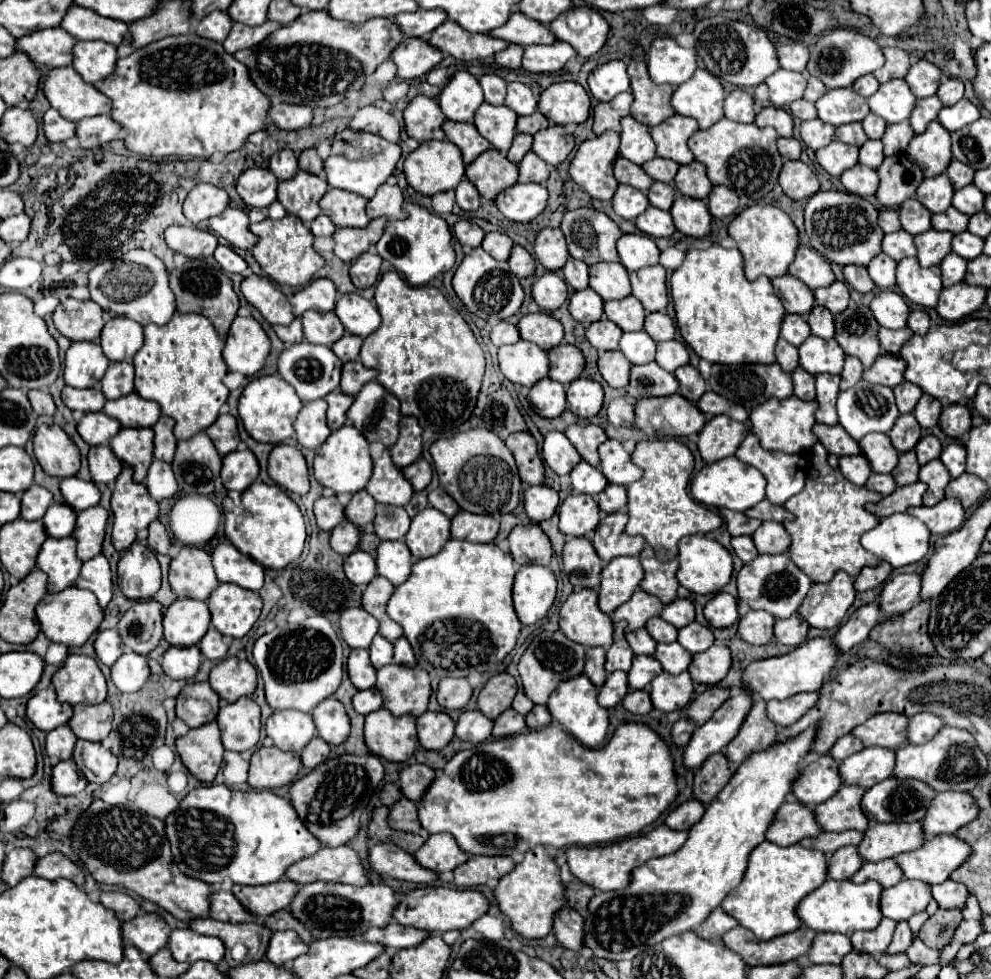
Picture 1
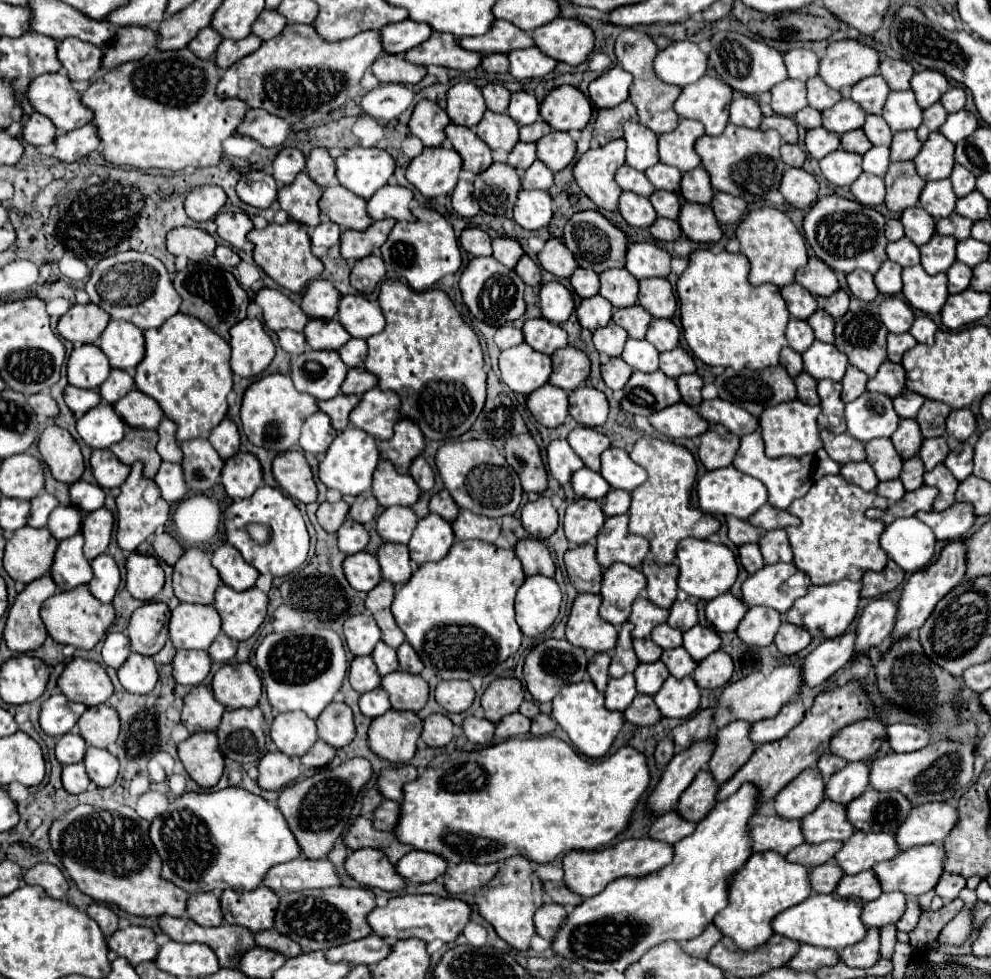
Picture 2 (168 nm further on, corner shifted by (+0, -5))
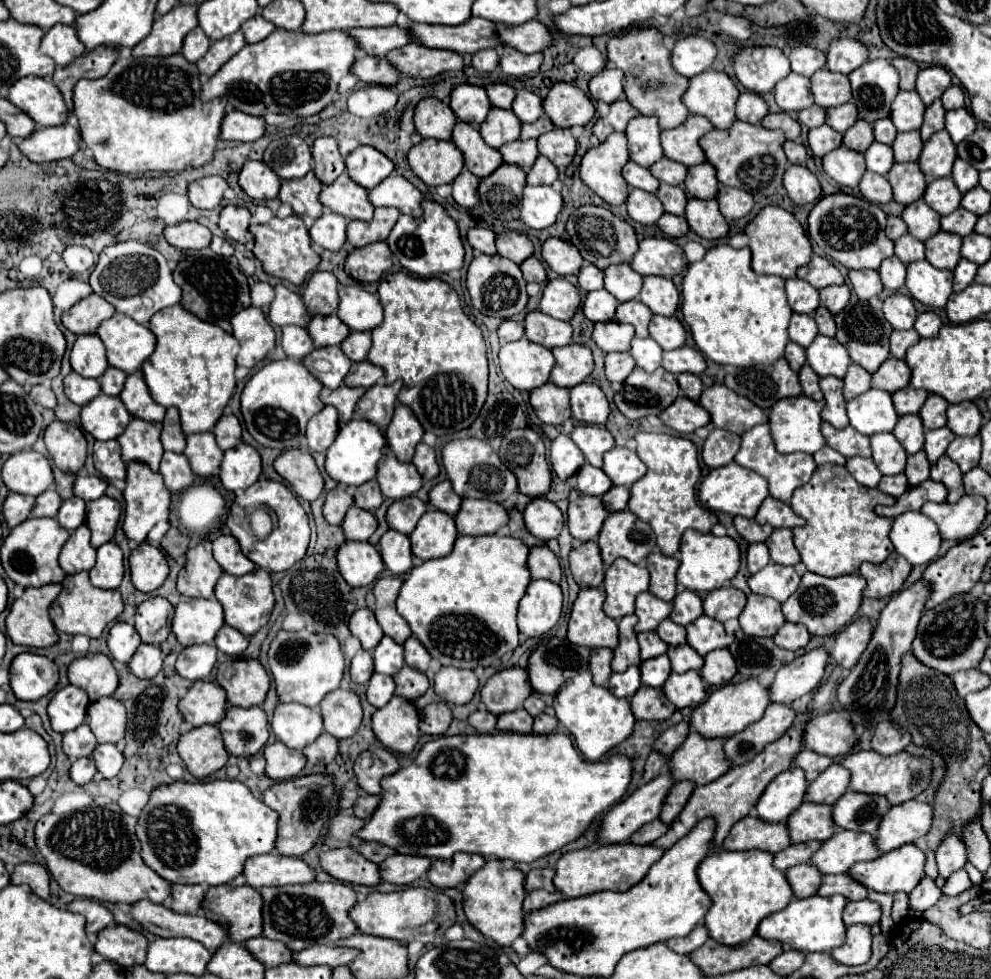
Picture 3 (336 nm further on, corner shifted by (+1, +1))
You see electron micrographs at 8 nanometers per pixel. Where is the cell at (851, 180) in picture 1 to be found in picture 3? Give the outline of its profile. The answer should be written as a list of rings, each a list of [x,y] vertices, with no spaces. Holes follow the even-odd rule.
[[[866,171],[858,187],[860,187],[862,197],[868,199],[870,203],[880,205],[880,203],[890,203],[892,201],[892,187],[890,187],[888,177],[884,177],[884,175]]]

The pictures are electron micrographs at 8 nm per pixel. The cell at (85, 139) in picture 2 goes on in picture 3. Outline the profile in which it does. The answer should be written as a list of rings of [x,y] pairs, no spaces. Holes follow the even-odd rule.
[[[68,123],[56,127],[36,129],[32,135],[18,143],[20,153],[34,163],[58,161],[72,157],[80,149],[80,131]]]

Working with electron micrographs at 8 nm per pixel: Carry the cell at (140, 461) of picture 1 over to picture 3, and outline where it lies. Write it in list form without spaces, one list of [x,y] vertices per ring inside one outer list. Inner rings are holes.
[[[132,419],[128,429],[118,437],[122,447],[122,459],[128,461],[142,461],[152,471],[158,471],[162,459],[162,443],[160,443],[160,423],[150,423],[144,419]]]

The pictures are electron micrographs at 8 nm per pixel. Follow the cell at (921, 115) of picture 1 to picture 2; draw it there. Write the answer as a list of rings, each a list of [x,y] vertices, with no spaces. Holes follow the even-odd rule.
[[[935,103],[935,105],[927,107],[927,109],[923,109],[923,123],[917,129],[919,141],[921,143],[927,141],[927,135],[931,131],[939,131],[939,127],[945,123],[945,117],[947,117],[947,111],[943,109],[941,103]]]

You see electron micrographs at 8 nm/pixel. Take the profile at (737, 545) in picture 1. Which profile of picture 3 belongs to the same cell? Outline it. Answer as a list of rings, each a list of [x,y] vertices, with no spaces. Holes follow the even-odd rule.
[[[752,543],[748,547],[748,571],[758,573],[762,567],[766,567],[770,561],[770,553],[766,543]]]

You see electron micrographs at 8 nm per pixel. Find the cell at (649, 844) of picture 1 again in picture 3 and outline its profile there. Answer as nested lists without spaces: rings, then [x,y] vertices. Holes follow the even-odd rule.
[[[602,845],[598,849],[578,849],[570,851],[560,857],[556,863],[554,885],[564,897],[584,897],[598,891],[626,891],[632,885],[640,883],[642,877],[648,873],[650,865],[662,857],[664,849],[656,849],[652,845]]]

